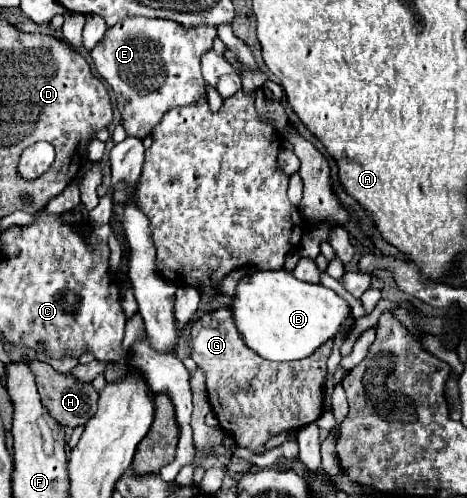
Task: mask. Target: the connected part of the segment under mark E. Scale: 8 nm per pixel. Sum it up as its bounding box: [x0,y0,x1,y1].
[92,17,216,139]

